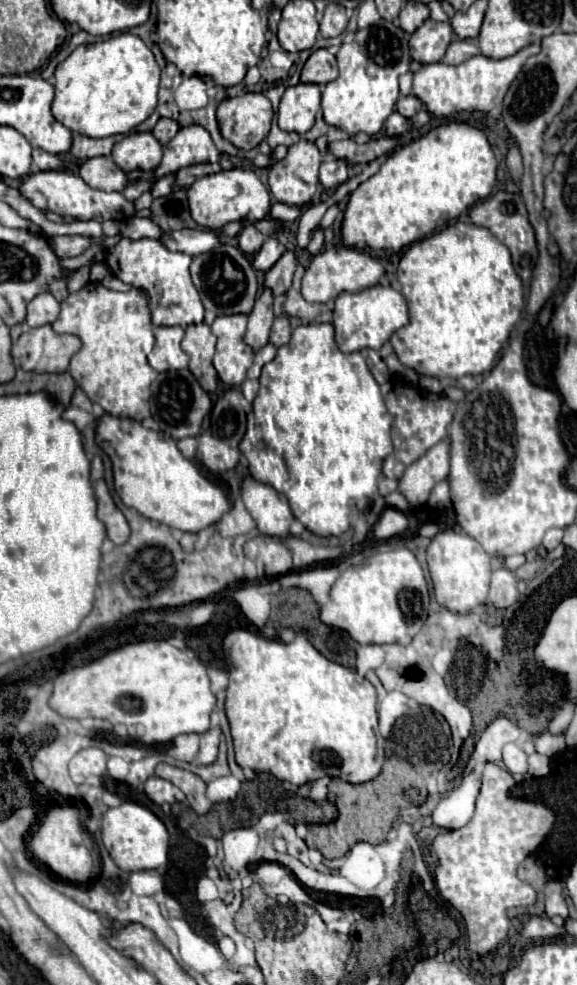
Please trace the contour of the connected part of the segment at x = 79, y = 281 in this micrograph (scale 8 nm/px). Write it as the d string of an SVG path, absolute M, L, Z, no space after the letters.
M86 264L84 268L80 268L76 274L74 274L74 278L68 282L68 292L72 294L72 292L78 292L86 282L88 282L88 272L90 272L90 264Z

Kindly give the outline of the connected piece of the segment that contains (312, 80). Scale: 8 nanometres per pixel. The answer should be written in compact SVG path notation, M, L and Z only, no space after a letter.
M316 50L310 54L310 58L304 64L300 82L308 82L308 84L318 84L324 86L332 80L338 78L338 68L336 68L336 58L330 50Z

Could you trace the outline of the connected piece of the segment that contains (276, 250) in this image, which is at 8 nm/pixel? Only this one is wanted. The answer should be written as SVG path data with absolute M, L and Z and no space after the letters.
M268 238L258 250L258 254L254 256L254 268L260 272L268 272L282 258L284 252L286 252L286 246L282 240Z

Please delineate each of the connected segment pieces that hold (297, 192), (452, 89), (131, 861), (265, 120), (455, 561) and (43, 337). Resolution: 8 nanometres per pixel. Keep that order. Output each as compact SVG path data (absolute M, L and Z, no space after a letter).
M298 140L286 158L276 162L268 174L270 194L288 206L304 206L318 190L320 152L312 142Z
M530 44L516 52L514 56L502 58L502 60L488 60L486 56L474 56L460 66L448 66L442 62L436 64L422 64L420 70L414 74L414 96L422 100L426 110L436 116L444 118L460 110L468 112L490 112L494 106L498 106L504 100L504 94L508 90L508 84L516 78L520 68L524 66L524 60L528 56L538 54L540 44Z
M124 802L118 808L108 808L102 816L102 842L114 860L114 864L126 872L154 870L168 860L168 830L166 826L144 806L136 802Z
M258 92L226 98L216 110L220 134L240 150L256 148L272 124L272 104Z
M444 530L430 540L426 548L426 560L438 604L446 606L452 612L472 612L484 604L488 596L492 564L490 556L484 552L484 548L480 548L480 544L474 538L470 538L464 532Z
M40 326L40 328L30 328L28 332L24 332L12 346L12 356L20 362L22 370L30 370L30 372L52 372L52 374L60 374L68 370L70 358L80 350L80 338L72 336L72 334L56 334L52 332L52 326Z

